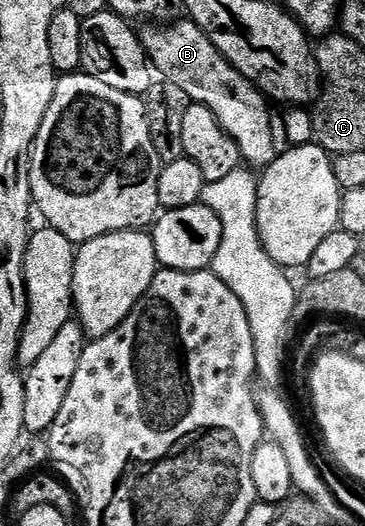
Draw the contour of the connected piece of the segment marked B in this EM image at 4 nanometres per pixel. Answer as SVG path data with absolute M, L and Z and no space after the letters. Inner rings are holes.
M178 20L172 23L171 28L165 24L149 24L144 28L146 30L144 31L142 29L139 34L141 45L145 47L145 53L149 55L149 61L155 67L156 73L158 75L166 74L164 77L168 79L168 81L174 82L174 84L176 84L176 86L179 88L183 88L183 92L187 92L190 103L207 107L210 112L217 117L217 122L221 125L221 127L224 128L227 133L229 133L231 140L235 140L235 144L241 149L242 159L244 159L244 161L248 163L250 167L264 168L271 165L271 163L277 159L279 147L277 147L276 140L273 139L273 114L271 111L269 111L270 103L267 101L265 95L262 94L261 89L259 89L258 86L247 76L243 76L241 73L239 73L239 71L232 64L230 64L229 61L222 56L222 54L220 54L220 52L215 48L215 44L212 42L212 40L210 40L209 35L206 34L204 30L198 28L196 22L192 20Z

